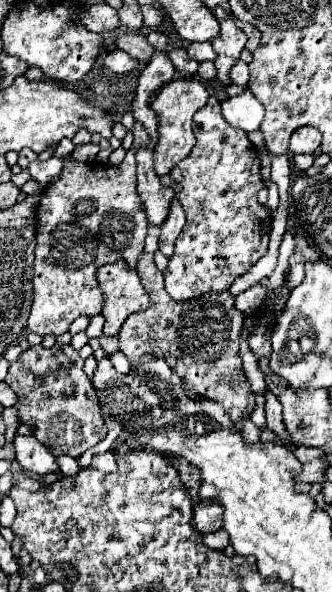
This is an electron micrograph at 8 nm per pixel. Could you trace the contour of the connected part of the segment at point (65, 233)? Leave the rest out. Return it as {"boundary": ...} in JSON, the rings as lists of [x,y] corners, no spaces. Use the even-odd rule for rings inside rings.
{"boundary":[[[134,125],[134,147],[126,153],[126,159],[118,165],[118,167],[110,167],[110,165],[102,165],[102,163],[76,163],[72,157],[66,157],[66,167],[60,175],[60,179],[52,181],[44,191],[42,191],[42,199],[40,199],[40,205],[38,205],[38,211],[36,211],[36,261],[34,261],[34,273],[32,273],[32,283],[34,289],[34,303],[31,305],[31,311],[28,318],[28,329],[32,333],[38,333],[38,335],[62,335],[68,331],[70,323],[80,317],[80,315],[88,315],[88,317],[94,317],[102,311],[104,307],[104,297],[102,297],[102,291],[100,287],[96,285],[96,271],[98,267],[106,265],[106,263],[114,263],[118,259],[124,259],[128,263],[136,263],[138,255],[142,253],[144,249],[144,239],[146,239],[146,229],[148,229],[148,217],[142,209],[142,201],[138,197],[138,191],[136,191],[136,151],[144,145],[146,147],[146,131],[142,125]]]}

